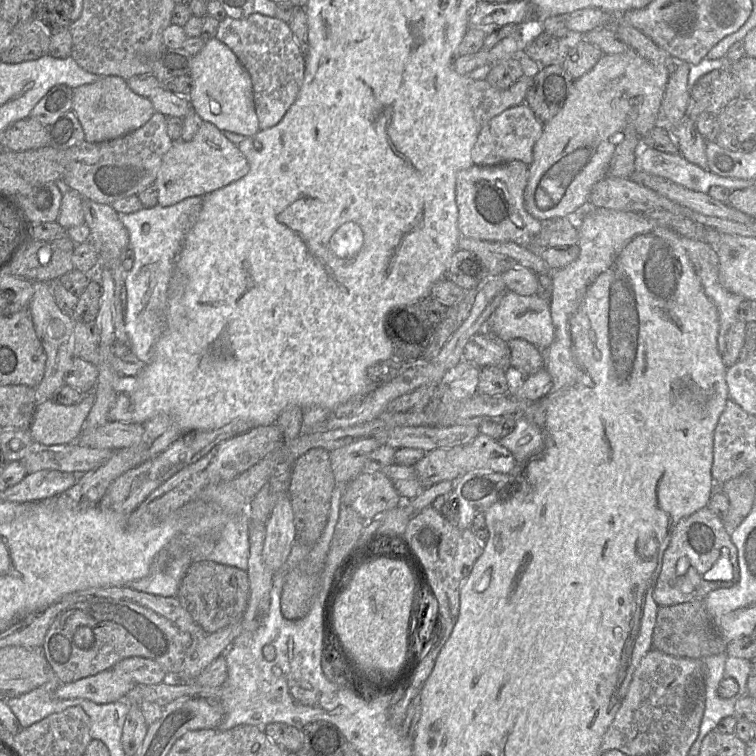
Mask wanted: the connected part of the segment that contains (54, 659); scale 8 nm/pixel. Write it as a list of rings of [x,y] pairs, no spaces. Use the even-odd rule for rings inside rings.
[[[97,597],[77,602],[61,611],[45,633],[41,652],[61,683],[71,683],[112,668],[128,657],[143,657],[160,664],[168,676],[177,675],[191,654],[193,637],[168,619],[139,604],[116,598]]]

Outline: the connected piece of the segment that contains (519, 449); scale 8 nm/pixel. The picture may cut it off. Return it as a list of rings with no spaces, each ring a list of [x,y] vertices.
[[[527,418],[517,420],[513,431],[497,441],[513,454],[517,465],[525,464],[544,446],[541,430]]]

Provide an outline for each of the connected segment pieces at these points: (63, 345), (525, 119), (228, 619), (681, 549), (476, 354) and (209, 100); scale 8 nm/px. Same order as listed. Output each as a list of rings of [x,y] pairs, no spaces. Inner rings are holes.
[[[33,282],[34,294],[29,308],[36,334],[46,353],[46,364],[43,379],[35,388],[37,405],[52,400],[54,394],[65,384],[64,377],[71,368],[74,357],[74,319],[63,313],[55,302],[51,284],[48,282]]]
[[[525,103],[510,107],[483,125],[472,148],[471,158],[478,166],[496,166],[521,161],[528,166],[533,161],[533,148],[543,133],[544,124]]]
[[[205,560],[190,566],[180,582],[176,597],[205,633],[213,633],[241,621],[249,594],[250,585],[245,570]]]
[[[705,507],[681,519],[674,529],[670,543],[663,555],[661,571],[653,591],[653,598],[659,607],[703,599],[713,590],[733,586],[739,580],[739,572],[738,551],[731,540],[731,531],[727,529],[724,522],[718,516],[710,511],[708,507]],[[729,562],[731,563],[731,572],[724,577],[716,577],[717,572],[720,572],[725,566],[728,567]],[[687,573],[688,576],[692,577],[692,592],[683,592],[677,584],[677,577]]]
[[[486,330],[473,336],[464,349],[464,360],[480,367],[495,366],[505,371],[511,367],[508,343]]]
[[[216,37],[207,40],[203,49],[193,56],[190,75],[194,87],[189,102],[204,122],[215,125],[221,131],[245,137],[253,136],[260,130],[251,76],[227,45]]]

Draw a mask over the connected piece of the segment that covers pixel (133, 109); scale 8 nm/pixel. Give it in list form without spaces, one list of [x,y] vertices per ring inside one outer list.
[[[101,76],[93,83],[73,89],[72,110],[84,130],[85,141],[99,143],[129,134],[145,125],[156,112],[149,98],[133,92],[119,76]]]

